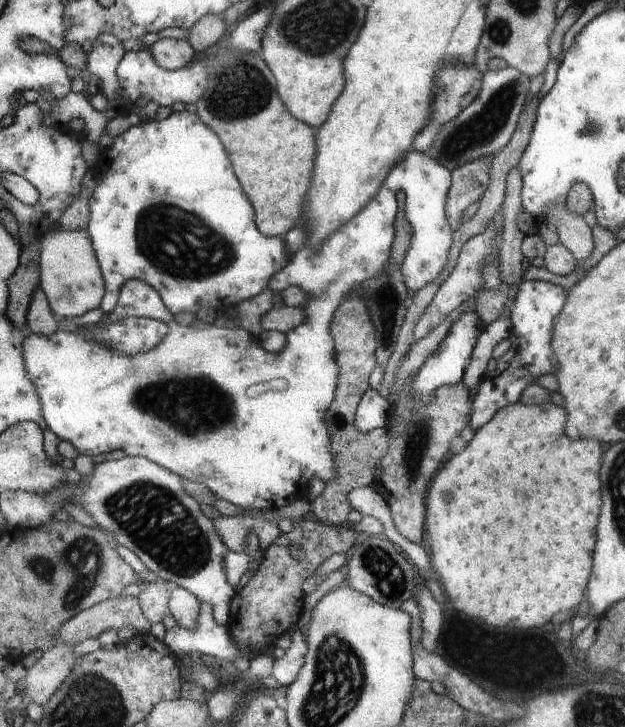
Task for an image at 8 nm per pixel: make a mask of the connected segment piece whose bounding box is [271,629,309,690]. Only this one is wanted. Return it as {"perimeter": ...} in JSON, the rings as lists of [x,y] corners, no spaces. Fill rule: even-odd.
{"perimeter":[[[297,629],[295,637],[292,639],[289,648],[286,649],[284,656],[273,660],[271,676],[281,684],[282,689],[286,690],[297,680],[299,672],[305,666],[308,653],[307,640],[305,640],[303,632]]]}

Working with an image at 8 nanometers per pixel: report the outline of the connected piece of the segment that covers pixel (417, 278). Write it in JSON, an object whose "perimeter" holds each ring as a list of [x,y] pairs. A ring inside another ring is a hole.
{"perimeter":[[[413,152],[401,166],[391,170],[391,178],[387,178],[378,197],[353,221],[347,222],[337,234],[323,242],[319,250],[313,252],[306,246],[297,252],[289,265],[271,278],[268,286],[273,292],[281,293],[288,287],[299,286],[311,293],[311,302],[302,308],[307,318],[303,324],[286,333],[287,346],[283,352],[267,352],[257,336],[237,326],[230,329],[206,325],[204,329],[196,330],[190,325],[177,324],[159,292],[138,279],[123,286],[117,308],[113,313],[103,315],[96,325],[103,330],[101,326],[105,326],[105,322],[121,322],[127,317],[146,317],[165,322],[169,326],[169,334],[157,349],[133,356],[121,354],[107,342],[97,342],[93,338],[92,327],[89,330],[78,327],[73,332],[60,329],[49,337],[29,332],[23,342],[24,359],[41,398],[47,426],[60,440],[71,442],[79,455],[99,460],[108,452],[122,450],[131,457],[145,456],[173,474],[207,486],[217,498],[243,508],[246,513],[283,508],[302,499],[306,482],[310,482],[311,478],[317,476],[324,484],[338,474],[326,422],[339,383],[339,364],[331,336],[334,315],[342,306],[349,288],[379,276],[391,262],[391,248],[397,234],[395,224],[401,212],[411,234],[402,268],[407,287],[419,292],[443,274],[454,242],[454,231],[447,218],[447,194],[450,191],[451,170],[427,154]],[[273,378],[285,378],[289,388],[285,392],[267,392],[255,400],[247,398],[247,388],[251,384]]]}

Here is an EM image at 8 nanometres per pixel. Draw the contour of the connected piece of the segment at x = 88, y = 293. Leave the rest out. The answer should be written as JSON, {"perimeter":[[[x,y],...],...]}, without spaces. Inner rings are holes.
{"perimeter":[[[87,230],[55,232],[41,238],[39,284],[47,296],[51,311],[65,318],[77,318],[100,308],[106,297],[106,283]]]}

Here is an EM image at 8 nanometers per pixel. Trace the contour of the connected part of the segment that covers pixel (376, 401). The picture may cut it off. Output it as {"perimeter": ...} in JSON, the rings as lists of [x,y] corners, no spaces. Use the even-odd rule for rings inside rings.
{"perimeter":[[[370,388],[363,396],[358,407],[356,424],[362,432],[372,432],[376,429],[387,428],[392,405],[388,398],[379,394],[377,388]]]}

